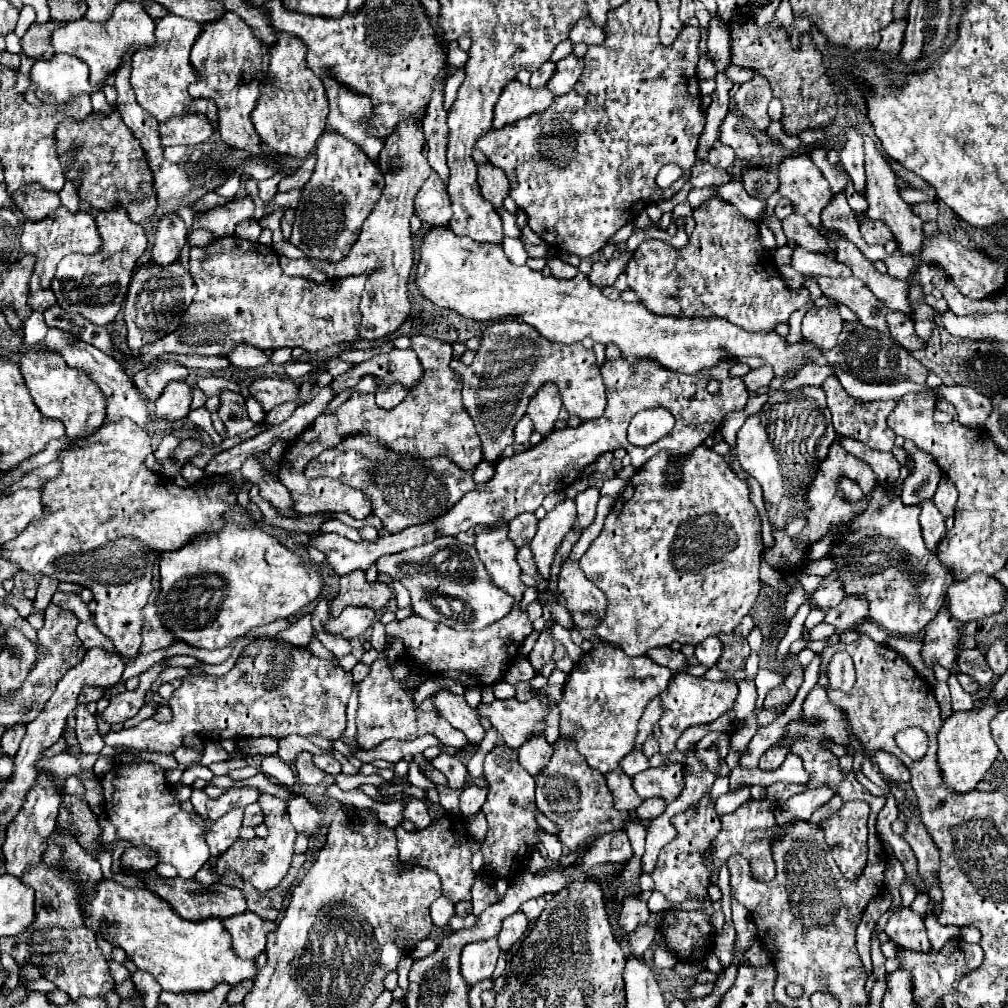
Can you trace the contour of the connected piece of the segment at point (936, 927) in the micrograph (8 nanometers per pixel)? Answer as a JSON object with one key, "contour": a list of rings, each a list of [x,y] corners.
{"contour":[[[933,914],[924,918],[924,924],[927,935],[931,941],[931,946],[933,946],[933,948],[931,948],[931,952],[935,952],[935,950],[939,950],[941,946],[945,946],[945,942],[947,942],[947,940],[951,940],[951,938],[957,938],[957,936],[959,936],[959,927],[941,926]]]}

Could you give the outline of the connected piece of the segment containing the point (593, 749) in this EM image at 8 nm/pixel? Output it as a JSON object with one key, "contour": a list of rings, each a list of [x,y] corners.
{"contour":[[[603,644],[601,648],[595,648],[591,652],[585,652],[581,660],[571,670],[565,686],[563,686],[563,700],[559,704],[561,710],[561,736],[575,740],[579,752],[585,756],[587,764],[601,774],[613,772],[613,768],[619,768],[619,762],[625,754],[633,750],[633,742],[637,736],[637,722],[645,712],[645,706],[649,700],[659,696],[669,680],[673,678],[673,672],[669,668],[663,668],[655,664],[649,656],[627,656],[621,648],[615,644]]]}

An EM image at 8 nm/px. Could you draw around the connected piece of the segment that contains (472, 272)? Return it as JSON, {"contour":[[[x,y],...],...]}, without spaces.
{"contour":[[[431,228],[421,238],[421,252],[419,252],[415,284],[421,290],[421,294],[427,300],[431,300],[435,306],[455,310],[457,314],[461,314],[469,320],[495,322],[501,318],[523,318],[523,322],[531,324],[541,336],[545,336],[551,342],[573,344],[573,342],[581,342],[583,338],[589,336],[601,344],[617,344],[627,362],[651,358],[669,370],[685,372],[685,374],[695,374],[701,368],[715,366],[719,356],[723,356],[725,352],[731,352],[737,358],[737,362],[747,364],[751,368],[759,368],[761,364],[769,364],[769,366],[773,366],[775,376],[783,376],[787,372],[799,372],[807,362],[811,362],[805,356],[805,344],[801,344],[801,342],[787,344],[775,332],[769,332],[769,334],[747,332],[747,330],[743,330],[731,322],[725,322],[721,318],[659,316],[659,314],[649,312],[641,304],[631,304],[631,302],[623,302],[623,300],[609,300],[583,274],[577,274],[575,278],[567,280],[567,278],[555,278],[555,276],[545,276],[541,272],[533,272],[529,266],[515,266],[507,260],[507,256],[503,254],[503,248],[499,244],[481,244],[481,242],[469,240],[465,236],[457,236],[457,234],[449,232],[449,228]]]}

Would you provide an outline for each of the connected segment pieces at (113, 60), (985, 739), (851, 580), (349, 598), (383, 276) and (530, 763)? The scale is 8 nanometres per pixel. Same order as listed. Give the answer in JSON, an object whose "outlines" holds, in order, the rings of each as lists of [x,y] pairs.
{"outlines":[[[[121,2],[113,10],[113,16],[107,22],[91,22],[87,18],[67,22],[65,26],[57,28],[51,36],[51,46],[55,52],[71,54],[81,58],[91,68],[91,84],[97,84],[113,74],[113,70],[121,64],[123,54],[129,48],[141,48],[155,44],[155,20],[145,12],[145,8],[139,2]]],[[[989,694],[981,698],[981,708],[979,710],[969,710],[969,712],[955,712],[951,714],[949,720],[945,720],[941,732],[939,732],[939,750],[937,750],[937,758],[939,758],[939,766],[943,772],[943,782],[955,790],[955,792],[969,792],[973,790],[989,772],[989,768],[993,766],[993,762],[999,756],[999,748],[991,738],[991,728],[989,722],[993,720],[993,716],[1005,708],[1005,700],[999,700],[995,704],[989,702]]],[[[879,488],[873,492],[867,510],[857,516],[849,526],[839,526],[833,528],[831,532],[841,532],[843,538],[835,544],[833,548],[833,558],[837,562],[839,570],[839,582],[845,584],[847,594],[863,594],[869,600],[869,616],[875,624],[883,626],[883,630],[893,632],[893,634],[917,634],[921,632],[939,612],[943,606],[947,586],[955,582],[953,574],[949,568],[945,568],[929,548],[925,548],[923,536],[921,536],[921,526],[919,526],[919,506],[905,506],[899,498],[897,500],[887,500],[885,488]]],[[[357,570],[349,576],[341,576],[341,592],[331,602],[331,616],[339,616],[347,606],[365,606],[373,610],[383,610],[393,598],[393,590],[383,584],[369,584],[365,572]]],[[[405,120],[395,132],[389,136],[387,144],[379,152],[379,170],[385,178],[383,194],[375,206],[375,210],[365,220],[357,242],[353,244],[349,256],[341,262],[321,262],[311,260],[317,268],[321,268],[329,278],[333,276],[355,276],[369,272],[363,298],[359,304],[361,322],[357,326],[359,336],[365,340],[379,340],[383,336],[393,334],[409,316],[409,298],[407,298],[407,280],[413,266],[413,246],[411,246],[411,230],[409,218],[413,216],[413,200],[421,188],[421,184],[429,178],[433,168],[429,168],[427,158],[421,154],[423,150],[423,132],[421,124],[415,120]]],[[[533,732],[533,736],[529,736],[529,740],[525,740],[525,744],[521,744],[521,748],[517,750],[521,766],[531,776],[537,776],[541,772],[541,768],[547,766],[549,758],[551,758],[551,752],[553,752],[553,748],[545,740],[543,732]]]]}

